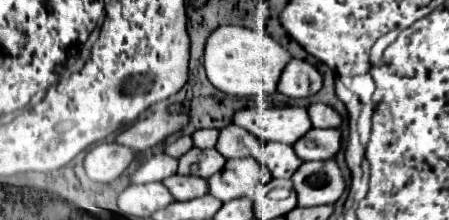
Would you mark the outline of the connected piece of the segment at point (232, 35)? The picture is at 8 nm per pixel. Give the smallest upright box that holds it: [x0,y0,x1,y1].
[204,26,290,96]

